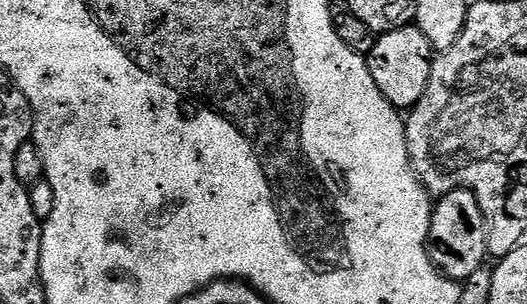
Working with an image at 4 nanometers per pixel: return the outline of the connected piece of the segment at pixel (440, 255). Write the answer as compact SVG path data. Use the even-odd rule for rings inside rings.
M454 190L434 203L427 237L427 255L444 278L452 278L460 284L488 261L485 216L481 212L481 204L477 204L477 196L471 190Z

